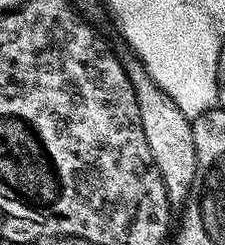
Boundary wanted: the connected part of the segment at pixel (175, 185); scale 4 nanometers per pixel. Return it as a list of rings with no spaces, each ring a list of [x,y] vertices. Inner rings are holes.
[[[128,57],[123,60],[126,73],[130,77],[130,85],[134,85],[134,93],[138,101],[138,117],[142,117],[142,133],[146,133],[146,145],[150,145],[150,157],[154,157],[154,165],[162,177],[162,185],[166,185],[166,197],[173,208],[183,208],[188,202],[188,194],[192,191],[192,182],[198,173],[198,153],[194,149],[194,133],[192,119],[162,93],[162,89],[146,73],[139,59]]]

